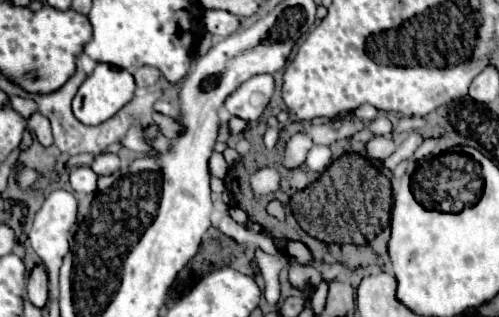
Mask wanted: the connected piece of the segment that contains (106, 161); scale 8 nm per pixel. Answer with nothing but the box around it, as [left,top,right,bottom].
[92,154,120,176]

